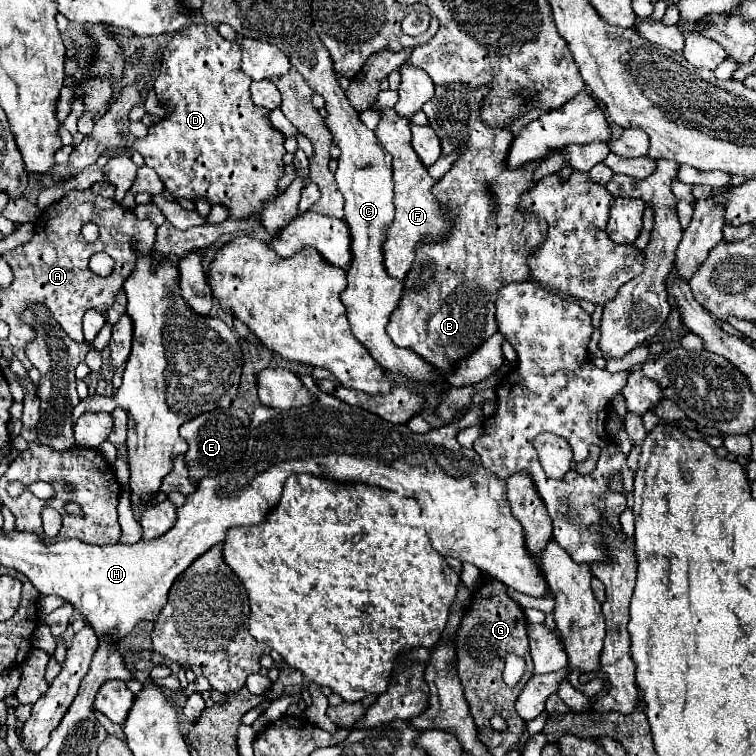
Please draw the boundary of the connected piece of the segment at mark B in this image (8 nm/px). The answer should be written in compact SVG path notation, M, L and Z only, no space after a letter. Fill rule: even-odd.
M463 85L437 87L435 97L423 105L425 115L431 121L429 125L435 129L435 133L441 139L443 153L465 147L465 151L459 155L453 167L433 187L435 197L445 207L455 211L455 227L447 239L443 241L425 239L417 247L413 269L405 279L405 293L401 297L401 305L393 311L391 321L387 325L387 335L397 347L415 351L419 357L423 357L443 373L453 373L457 363L473 355L483 345L483 341L489 339L491 331L497 331L495 299L497 299L499 287L507 283L529 281L527 261L533 255L533 251L537 251L539 245L543 245L547 235L545 221L539 221L533 215L523 215L521 211L517 211L521 193L529 191L529 187L533 185L533 171L539 165L539 161L527 163L519 169L505 167L505 157L513 137L509 133L509 127L493 129L481 123L479 107L481 107L483 95L487 95L487 87L481 87L477 91L469 91ZM493 203L499 205L497 211L493 211Z

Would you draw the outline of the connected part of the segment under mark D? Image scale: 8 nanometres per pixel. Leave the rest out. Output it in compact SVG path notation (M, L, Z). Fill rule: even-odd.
M191 25L175 33L163 51L159 77L153 85L161 107L167 115L149 127L147 137L133 141L133 151L139 151L145 165L155 169L165 189L175 199L205 199L211 205L229 209L229 219L243 219L253 213L263 213L265 201L279 195L277 183L285 175L285 137L273 129L269 109L251 103L251 79L241 71L241 47L237 41L223 39L215 25Z

